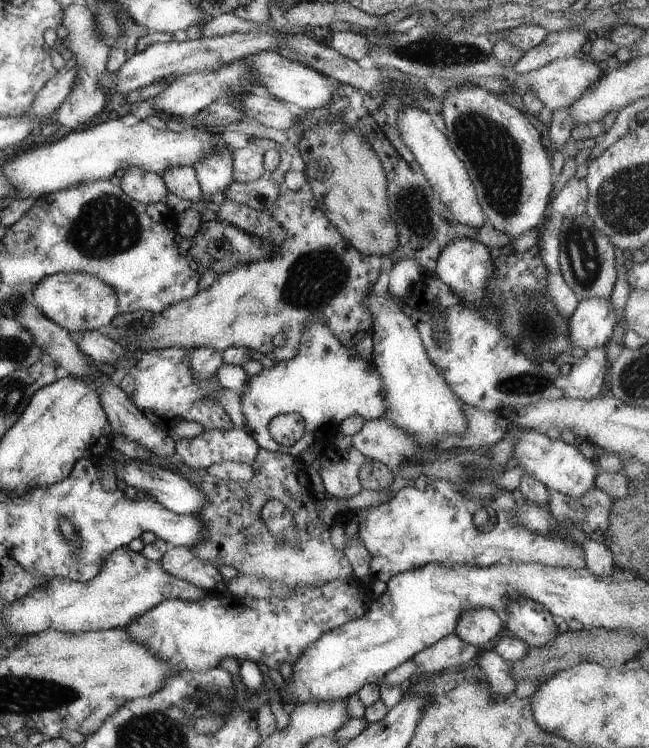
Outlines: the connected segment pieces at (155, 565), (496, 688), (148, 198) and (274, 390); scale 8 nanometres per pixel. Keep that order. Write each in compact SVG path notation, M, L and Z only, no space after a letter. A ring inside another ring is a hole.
M128 546L113 550L100 572L86 582L52 577L47 583L1 610L4 625L16 635L33 635L48 629L63 633L81 633L125 627L133 618L168 599L197 601L208 593L192 583L168 574L161 562L151 561Z
M494 649L481 650L475 663L485 674L490 690L494 695L508 696L516 690L517 682L511 675L511 664Z
M130 167L126 171L121 178L120 188L130 198L145 205L165 201L169 190L158 173L148 172L142 167Z
M320 317L317 318L317 321L310 321L303 330L299 351L294 358L274 363L273 367L264 367L257 375L249 376L246 388L238 395L241 396L242 414L244 414L245 420L243 429L252 435L258 446L275 453L288 453L293 457L299 457L304 449L314 447L316 442L324 441L323 437L327 432L335 435L339 424L347 418L357 416L365 421L382 419L389 409L381 374L372 361L364 360L354 350L347 349ZM288 412L296 412L303 416L305 431L293 446L286 447L272 440L268 424L274 416Z

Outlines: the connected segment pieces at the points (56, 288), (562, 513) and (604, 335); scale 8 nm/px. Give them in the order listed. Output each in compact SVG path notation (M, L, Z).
M58 273L43 278L33 286L29 297L34 297L36 306L47 319L70 332L103 330L119 314L116 291L86 273Z
M596 487L578 498L551 490L548 509L560 523L573 523L583 530L588 538L601 541L610 526L612 503L613 500L608 494Z
M594 297L580 301L569 318L568 338L571 341L572 348L580 346L580 348L589 351L604 347L614 332L615 324L616 312L610 300Z

